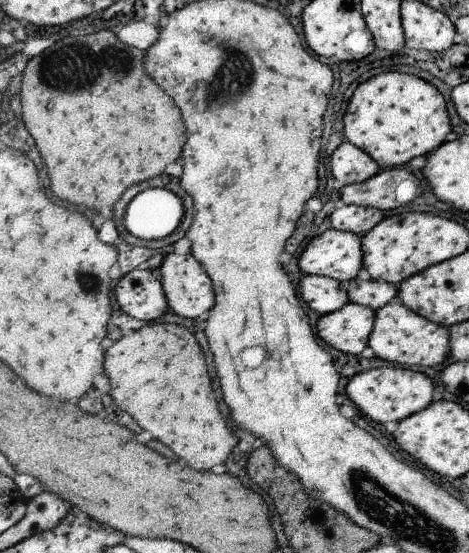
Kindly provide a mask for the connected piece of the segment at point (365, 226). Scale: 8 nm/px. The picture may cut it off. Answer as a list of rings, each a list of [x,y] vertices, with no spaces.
[[[339,204],[330,214],[328,227],[340,231],[354,232],[362,238],[384,221],[384,210],[378,208]]]

